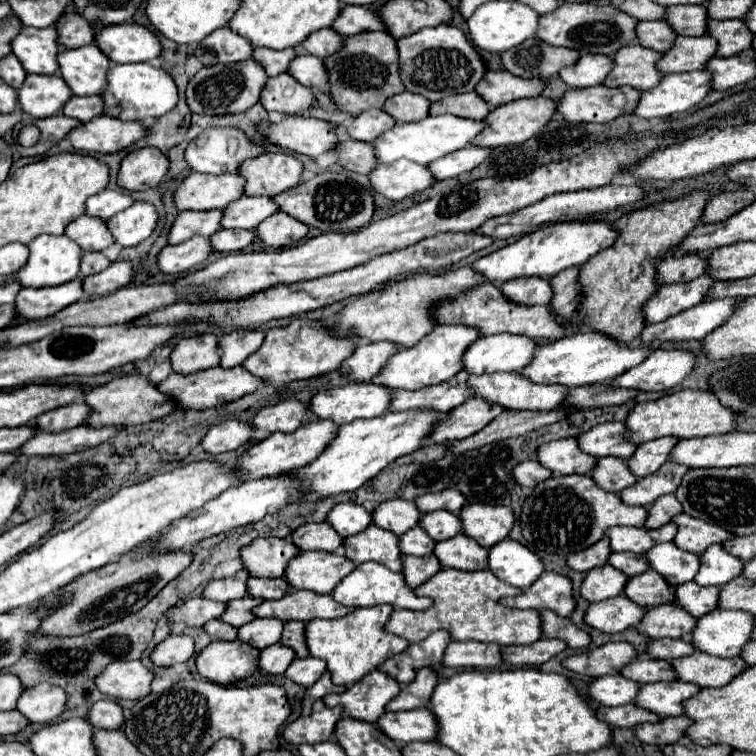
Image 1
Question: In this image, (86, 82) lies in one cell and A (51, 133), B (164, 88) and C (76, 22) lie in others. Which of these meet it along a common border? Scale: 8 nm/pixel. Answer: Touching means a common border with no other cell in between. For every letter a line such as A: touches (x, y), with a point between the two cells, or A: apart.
A: apart
B: touches (105, 78)
C: touches (76, 47)

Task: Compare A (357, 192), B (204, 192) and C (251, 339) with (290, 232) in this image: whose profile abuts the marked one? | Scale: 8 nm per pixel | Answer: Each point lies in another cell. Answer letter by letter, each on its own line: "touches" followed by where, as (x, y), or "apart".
A: touches (294, 218)
B: apart
C: apart

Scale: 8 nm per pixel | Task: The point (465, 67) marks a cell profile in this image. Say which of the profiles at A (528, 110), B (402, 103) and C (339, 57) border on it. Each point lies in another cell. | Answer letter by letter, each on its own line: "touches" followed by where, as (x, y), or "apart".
A: apart
B: touches (418, 94)
C: touches (398, 66)

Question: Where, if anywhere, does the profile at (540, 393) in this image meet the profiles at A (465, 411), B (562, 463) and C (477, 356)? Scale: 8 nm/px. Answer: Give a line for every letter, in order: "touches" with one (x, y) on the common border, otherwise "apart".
A: touches (491, 401)
B: apart
C: touches (494, 372)

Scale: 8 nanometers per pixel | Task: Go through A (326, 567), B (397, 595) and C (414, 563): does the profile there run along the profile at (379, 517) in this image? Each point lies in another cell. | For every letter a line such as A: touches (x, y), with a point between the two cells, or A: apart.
A: apart
B: apart
C: apart

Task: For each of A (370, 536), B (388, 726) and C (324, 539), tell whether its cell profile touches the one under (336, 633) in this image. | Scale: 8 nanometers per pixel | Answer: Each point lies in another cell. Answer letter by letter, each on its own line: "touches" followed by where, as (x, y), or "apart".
A: apart
B: apart
C: apart

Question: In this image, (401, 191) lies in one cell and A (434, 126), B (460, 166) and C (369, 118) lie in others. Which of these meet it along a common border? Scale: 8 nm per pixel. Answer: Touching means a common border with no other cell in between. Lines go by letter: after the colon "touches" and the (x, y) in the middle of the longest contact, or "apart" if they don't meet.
A: touches (401, 159)
B: touches (431, 174)
C: apart

